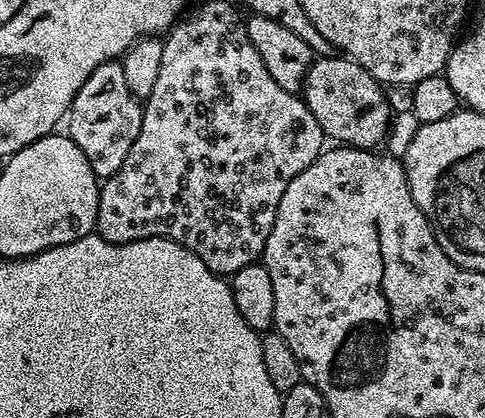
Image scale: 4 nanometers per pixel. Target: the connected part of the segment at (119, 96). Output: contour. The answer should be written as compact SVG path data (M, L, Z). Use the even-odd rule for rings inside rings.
M111 61L102 63L80 85L80 93L72 101L68 112L68 134L88 157L88 165L92 165L99 180L105 181L124 165L124 157L128 157L128 149L132 149L132 141L136 141L136 133L140 133L142 124L143 104L128 89L124 78L121 62Z

